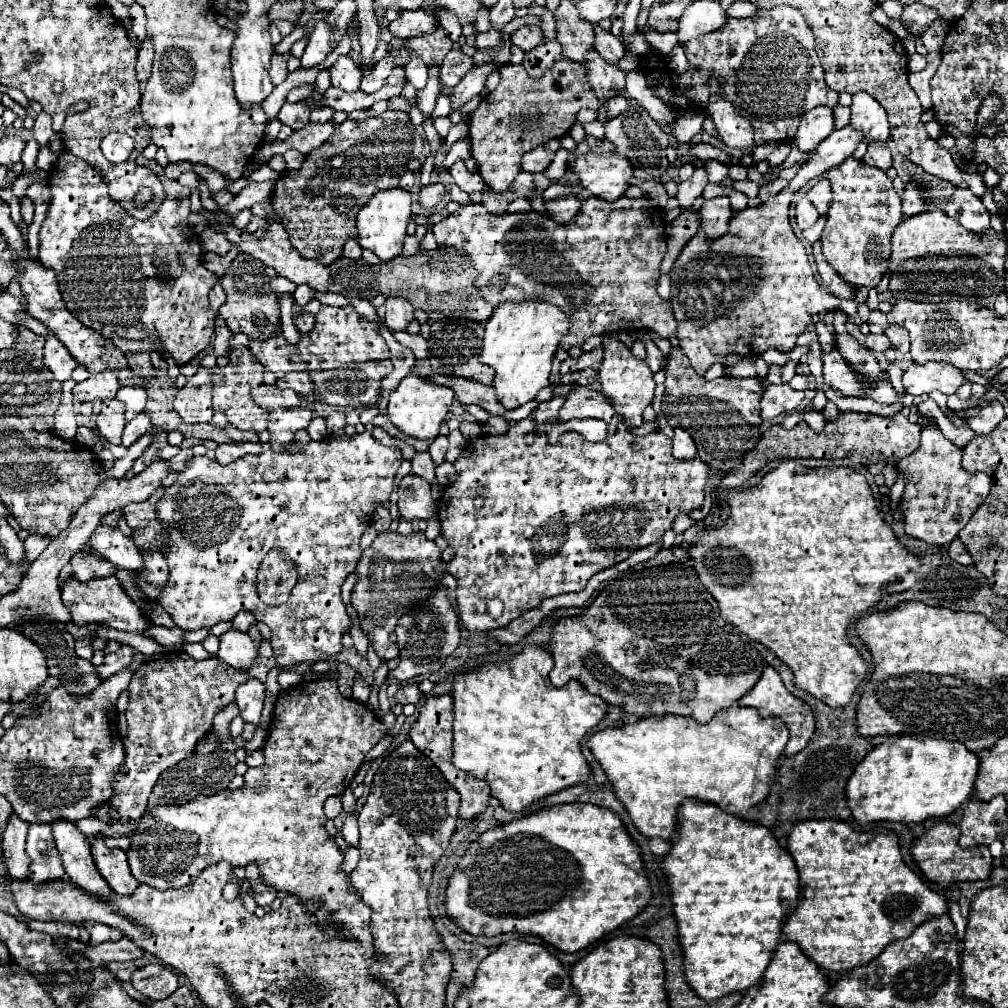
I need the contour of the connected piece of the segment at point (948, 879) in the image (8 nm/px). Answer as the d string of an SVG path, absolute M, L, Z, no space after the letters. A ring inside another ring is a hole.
M934 824L926 834L922 834L918 840L912 844L912 856L918 862L920 870L926 874L930 882L936 882L940 886L948 886L952 882L966 882L966 880L986 880L992 872L992 854L988 846L974 846L970 850L962 850L958 846L958 826L954 824Z

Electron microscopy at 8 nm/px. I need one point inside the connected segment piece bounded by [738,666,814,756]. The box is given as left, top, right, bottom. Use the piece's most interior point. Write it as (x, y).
(770, 696)

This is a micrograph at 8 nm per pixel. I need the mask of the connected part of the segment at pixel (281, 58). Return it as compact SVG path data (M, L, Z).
M274 54L272 56L272 66L270 66L270 80L274 86L282 84L288 76L288 68L286 68L286 60L290 54Z

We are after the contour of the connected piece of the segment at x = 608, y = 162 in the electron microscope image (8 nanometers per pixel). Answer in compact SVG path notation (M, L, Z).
M608 152L602 156L570 156L568 164L574 168L586 190L608 202L618 200L626 192L634 176L632 162L624 156L618 156L616 152Z

